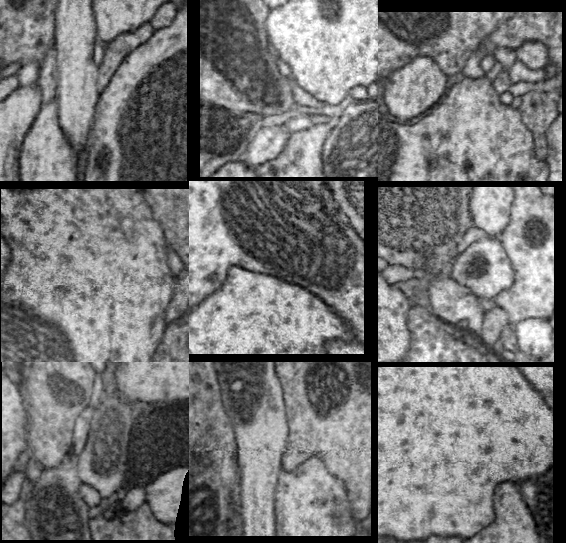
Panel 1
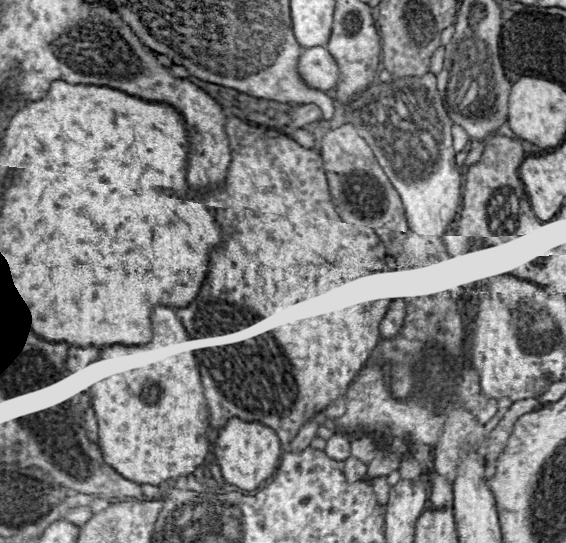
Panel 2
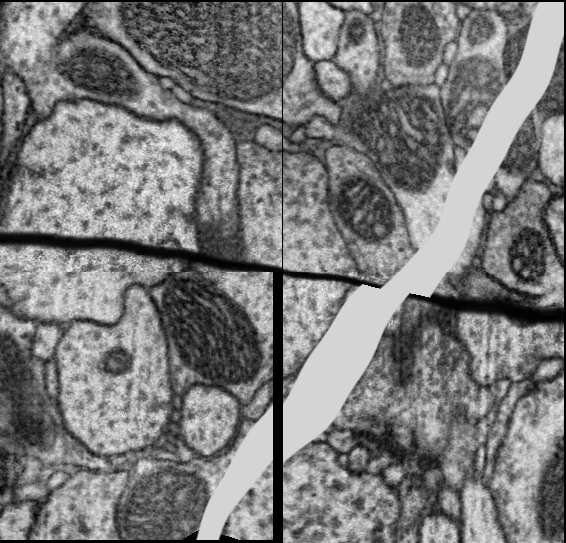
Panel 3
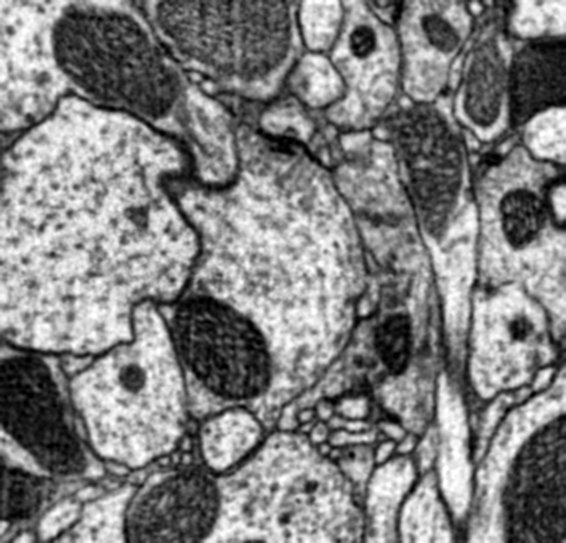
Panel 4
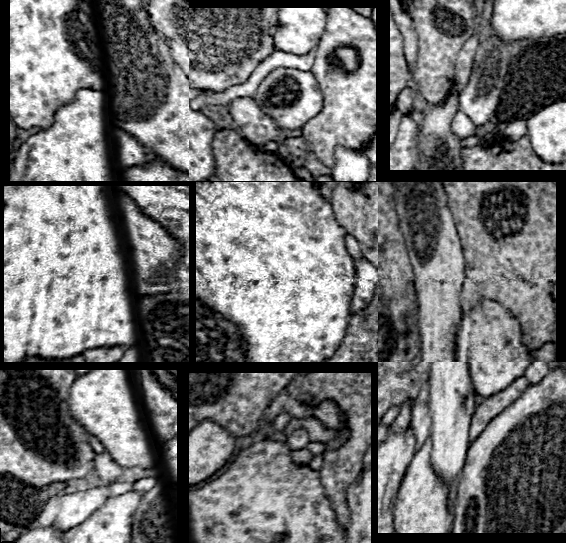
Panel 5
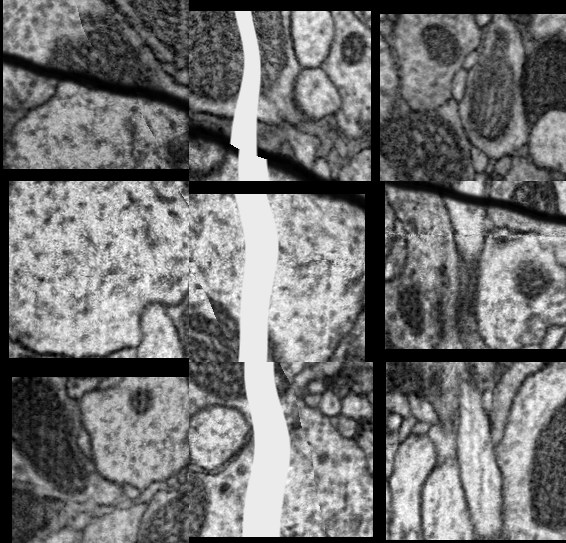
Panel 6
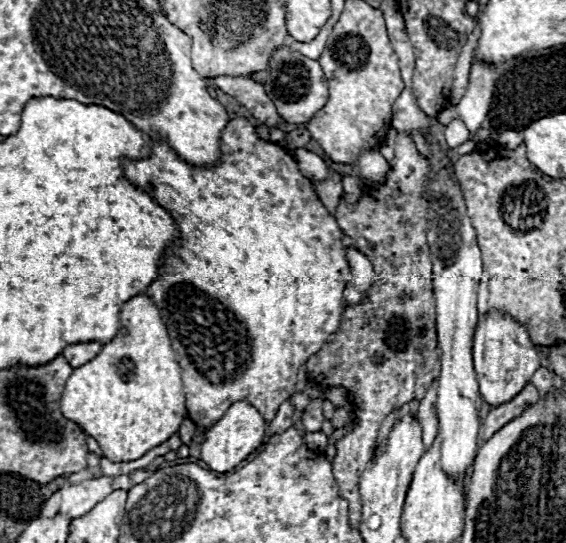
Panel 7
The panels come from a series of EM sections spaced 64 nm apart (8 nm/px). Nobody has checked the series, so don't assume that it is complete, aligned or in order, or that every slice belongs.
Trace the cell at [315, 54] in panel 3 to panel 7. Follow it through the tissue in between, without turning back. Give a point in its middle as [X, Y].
[308, 11]

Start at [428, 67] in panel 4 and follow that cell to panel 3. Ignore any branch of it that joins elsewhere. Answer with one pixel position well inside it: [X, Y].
[419, 19]

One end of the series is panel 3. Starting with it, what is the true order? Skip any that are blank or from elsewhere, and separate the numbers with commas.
3, 2, 6, 4, 1, 5, 7

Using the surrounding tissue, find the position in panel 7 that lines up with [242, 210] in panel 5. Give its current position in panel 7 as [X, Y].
[244, 207]

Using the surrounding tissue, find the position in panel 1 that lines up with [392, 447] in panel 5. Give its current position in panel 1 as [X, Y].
[19, 94]

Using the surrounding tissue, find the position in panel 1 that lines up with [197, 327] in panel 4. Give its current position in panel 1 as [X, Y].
[9, 335]

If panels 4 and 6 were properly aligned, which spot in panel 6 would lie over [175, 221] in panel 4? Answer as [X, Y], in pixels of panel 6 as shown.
[179, 212]

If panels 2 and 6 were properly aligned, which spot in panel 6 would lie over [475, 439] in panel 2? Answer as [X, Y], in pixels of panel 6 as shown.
[477, 403]

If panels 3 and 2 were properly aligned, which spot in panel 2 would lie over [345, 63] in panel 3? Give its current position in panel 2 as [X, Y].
[342, 51]

